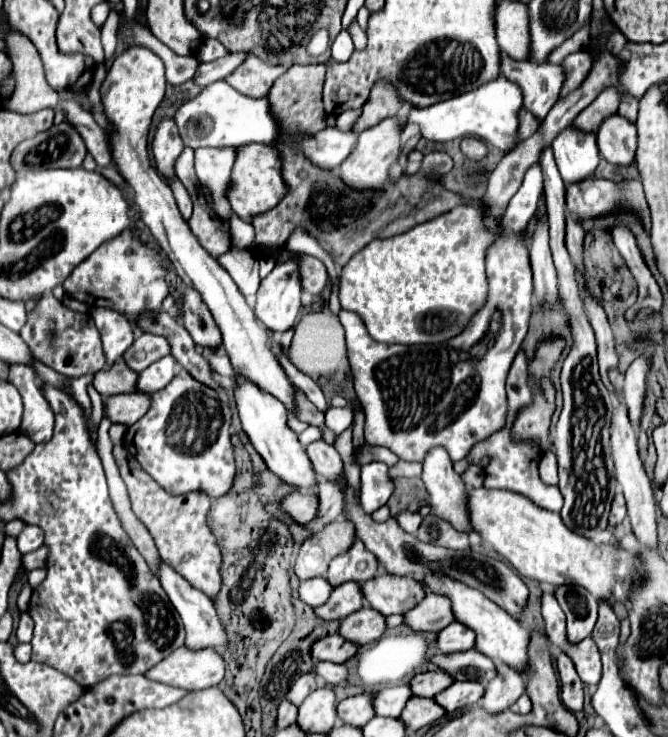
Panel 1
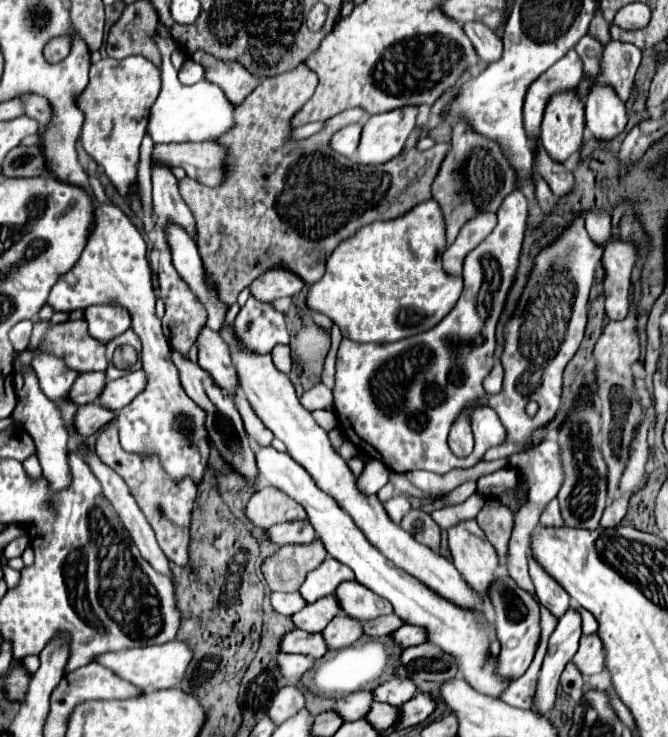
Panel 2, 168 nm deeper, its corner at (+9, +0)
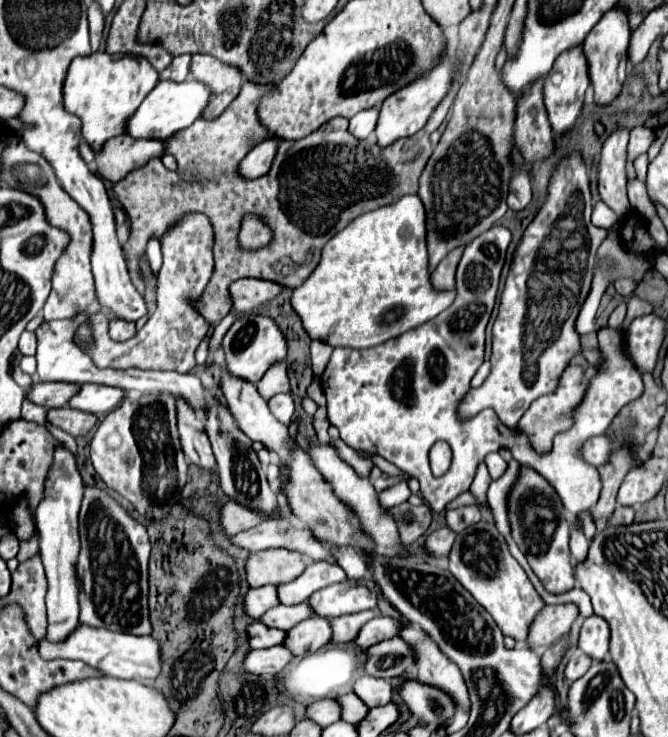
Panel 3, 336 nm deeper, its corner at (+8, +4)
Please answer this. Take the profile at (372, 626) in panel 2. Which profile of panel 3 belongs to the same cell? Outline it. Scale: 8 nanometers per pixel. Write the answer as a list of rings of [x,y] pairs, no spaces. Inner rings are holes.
[[[361,611],[361,613],[351,613],[351,615],[341,615],[341,617],[333,617],[331,619],[331,629],[333,629],[333,637],[329,643],[347,643],[353,641],[353,637],[359,633],[361,625],[367,623],[369,619],[377,617],[379,611]]]

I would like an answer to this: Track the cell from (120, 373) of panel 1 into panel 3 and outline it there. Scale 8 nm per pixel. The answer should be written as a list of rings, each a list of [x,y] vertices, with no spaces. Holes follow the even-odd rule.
[[[39,381],[33,383],[37,387],[37,405],[53,409],[53,407],[65,407],[73,393],[77,393],[77,385],[73,383],[55,383],[55,381]]]

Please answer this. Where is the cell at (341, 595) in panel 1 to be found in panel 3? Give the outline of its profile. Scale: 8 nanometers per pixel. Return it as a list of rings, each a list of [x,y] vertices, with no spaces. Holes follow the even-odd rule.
[[[301,603],[301,605],[275,605],[273,609],[267,609],[267,613],[261,615],[261,623],[263,625],[269,625],[269,627],[275,627],[275,629],[291,629],[293,625],[297,625],[299,621],[311,617],[313,611],[309,609],[307,603]]]

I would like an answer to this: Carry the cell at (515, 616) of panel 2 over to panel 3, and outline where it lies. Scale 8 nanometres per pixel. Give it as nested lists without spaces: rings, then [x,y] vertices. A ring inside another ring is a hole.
[[[561,603],[561,605],[545,605],[545,609],[535,617],[533,627],[529,629],[529,645],[531,651],[545,651],[565,633],[569,633],[571,625],[577,619],[577,605]]]

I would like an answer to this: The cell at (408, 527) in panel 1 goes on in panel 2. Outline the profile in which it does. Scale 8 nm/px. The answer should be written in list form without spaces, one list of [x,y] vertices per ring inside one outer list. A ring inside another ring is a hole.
[[[396,495],[396,497],[392,497],[390,501],[384,503],[384,509],[386,509],[388,517],[392,517],[392,521],[400,523],[402,517],[412,509],[412,503],[410,503],[410,499],[404,497],[404,495]]]

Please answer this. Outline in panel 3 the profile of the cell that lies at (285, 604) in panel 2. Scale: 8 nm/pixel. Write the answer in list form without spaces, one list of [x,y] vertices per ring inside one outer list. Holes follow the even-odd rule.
[[[265,585],[265,587],[259,587],[259,589],[249,589],[243,595],[243,613],[251,619],[259,619],[273,605],[279,605],[277,587],[273,587],[273,585]]]

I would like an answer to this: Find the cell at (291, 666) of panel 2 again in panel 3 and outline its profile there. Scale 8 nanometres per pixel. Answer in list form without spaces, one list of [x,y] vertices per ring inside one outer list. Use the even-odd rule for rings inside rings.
[[[275,645],[273,649],[251,649],[243,659],[243,669],[245,673],[271,679],[285,669],[291,657],[293,655],[281,645]]]

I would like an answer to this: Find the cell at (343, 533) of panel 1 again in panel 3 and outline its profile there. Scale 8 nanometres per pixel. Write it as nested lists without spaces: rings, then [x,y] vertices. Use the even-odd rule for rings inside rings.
[[[281,547],[265,549],[249,555],[249,559],[245,561],[245,579],[249,587],[283,585],[299,577],[305,567],[307,563],[297,551]]]

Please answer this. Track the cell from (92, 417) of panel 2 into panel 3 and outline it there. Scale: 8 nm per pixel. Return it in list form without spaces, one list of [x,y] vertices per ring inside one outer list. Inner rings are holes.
[[[61,407],[61,409],[47,411],[47,423],[71,433],[73,437],[81,437],[93,429],[93,425],[97,423],[97,417],[89,413],[79,413],[71,407]]]

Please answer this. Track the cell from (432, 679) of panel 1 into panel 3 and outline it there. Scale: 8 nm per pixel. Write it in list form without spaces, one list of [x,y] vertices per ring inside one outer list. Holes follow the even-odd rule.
[[[361,675],[355,685],[353,685],[353,693],[367,705],[367,707],[379,707],[379,705],[387,705],[391,701],[391,685],[383,679],[373,679],[369,675]]]

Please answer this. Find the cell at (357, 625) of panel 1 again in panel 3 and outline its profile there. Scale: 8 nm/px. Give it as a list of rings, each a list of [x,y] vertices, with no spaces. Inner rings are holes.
[[[313,615],[301,621],[301,625],[295,625],[293,629],[289,629],[287,633],[289,637],[285,639],[283,647],[287,647],[293,655],[313,653],[329,643],[329,637],[331,637],[329,619]]]

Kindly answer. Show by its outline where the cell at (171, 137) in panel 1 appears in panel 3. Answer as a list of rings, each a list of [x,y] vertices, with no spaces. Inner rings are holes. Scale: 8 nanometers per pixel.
[[[199,213],[187,215],[177,227],[173,227],[165,233],[165,237],[161,239],[163,267],[161,267],[161,273],[157,277],[157,309],[155,309],[155,313],[149,317],[145,327],[133,339],[129,339],[125,343],[117,343],[109,337],[107,317],[103,313],[97,313],[93,317],[93,345],[89,347],[89,351],[85,351],[97,367],[101,367],[101,369],[137,367],[137,369],[151,369],[151,371],[189,373],[197,365],[195,363],[195,351],[197,351],[199,343],[203,341],[203,337],[207,335],[209,323],[189,305],[189,299],[197,299],[213,275],[213,241],[215,241],[215,235],[213,235],[211,223],[205,215],[199,215]]]

